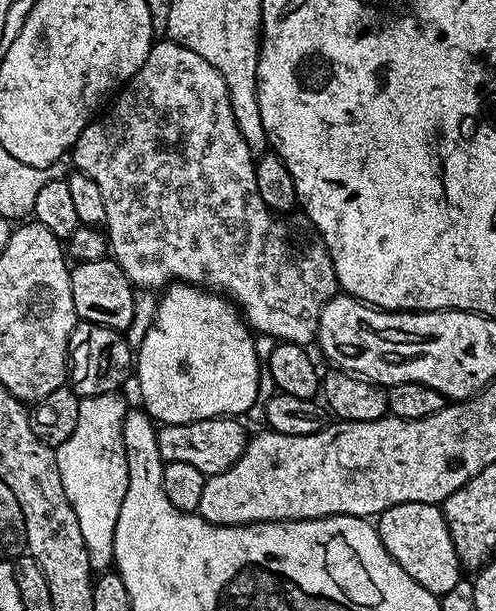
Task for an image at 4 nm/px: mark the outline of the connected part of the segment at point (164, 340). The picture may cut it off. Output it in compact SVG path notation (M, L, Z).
M170 284L157 302L155 327L143 335L143 343L135 351L135 381L137 377L144 412L161 425L245 415L256 403L263 366L257 360L253 336L238 306L228 296L199 285Z

